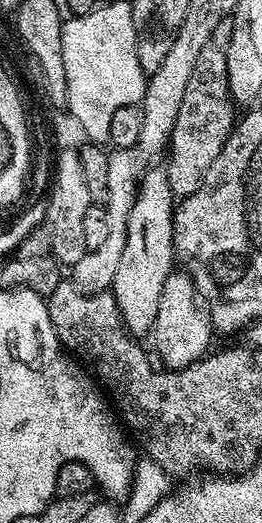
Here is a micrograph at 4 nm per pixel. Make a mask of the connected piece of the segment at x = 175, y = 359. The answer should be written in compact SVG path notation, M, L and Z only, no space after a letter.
M171 272L168 280L164 280L164 292L160 296L160 308L156 312L152 331L154 346L162 357L161 365L167 371L177 372L188 368L198 359L205 358L211 349L210 334L212 335L210 315L198 297L194 281L185 272Z

